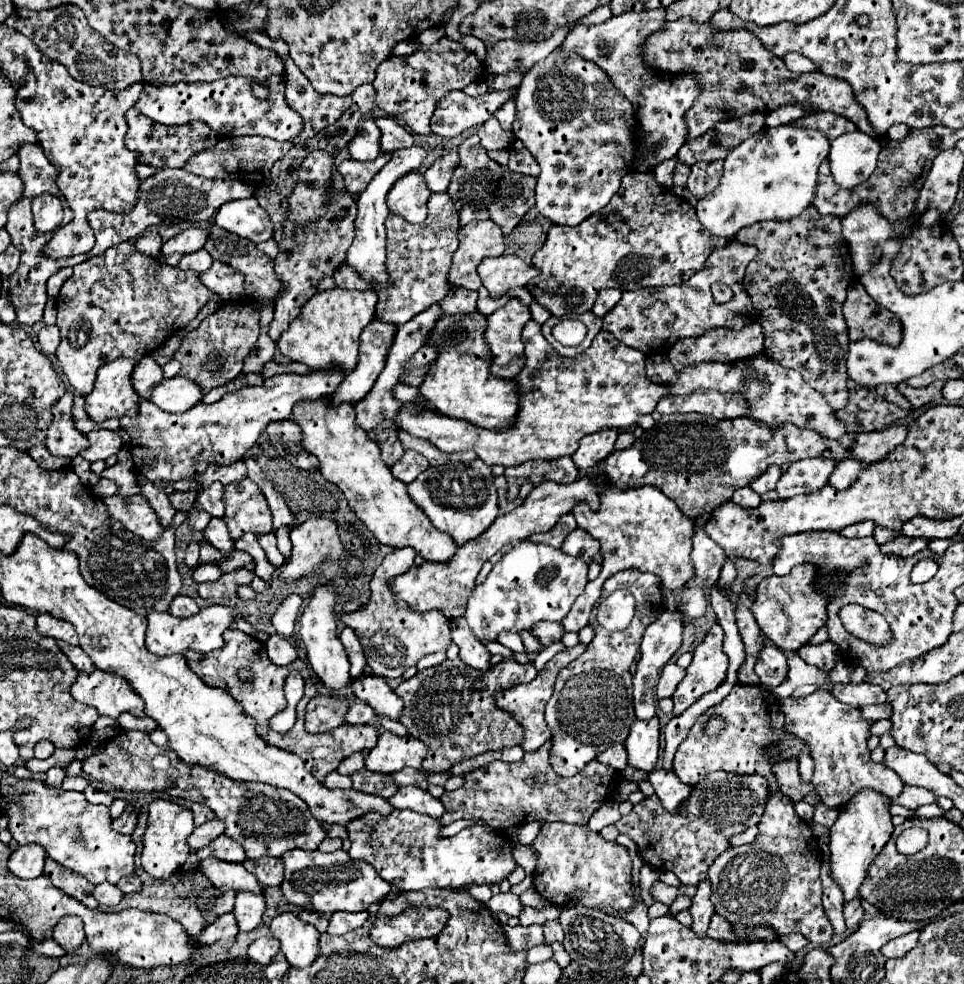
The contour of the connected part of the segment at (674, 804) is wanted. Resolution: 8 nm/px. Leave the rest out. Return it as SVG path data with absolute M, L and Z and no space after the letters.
M653 769L647 777L647 781L653 785L657 797L661 799L663 807L667 811L677 811L679 805L689 797L691 787L681 783L673 771L665 769Z

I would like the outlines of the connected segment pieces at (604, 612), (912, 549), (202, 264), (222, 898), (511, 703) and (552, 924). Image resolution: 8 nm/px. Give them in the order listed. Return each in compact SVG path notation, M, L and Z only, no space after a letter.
M617 589L601 601L597 609L597 623L607 631L621 631L629 627L635 615L635 599L629 591Z
M899 535L897 539L881 545L881 553L887 555L897 555L897 557L911 557L917 551L923 551L927 547L927 539L909 539L905 535Z
M201 249L201 251L197 251L197 253L189 253L189 255L185 255L183 259L181 259L181 263L179 263L179 269L185 269L185 271L195 271L195 273L205 273L209 267L211 267L211 263L213 263L213 257L205 251L205 249Z
M221 891L215 907L213 907L213 913L215 915L223 915L223 913L231 913L233 911L233 903L235 903L235 893L233 891Z
M575 645L575 647L571 647L571 649L563 649L561 653L557 653L549 663L547 663L547 667L543 669L543 671L539 671L537 673L537 677L531 681L531 683L521 683L521 685L513 685L511 689L509 689L509 695L497 695L497 699L495 699L495 703L497 703L497 707L501 707L503 711L509 711L511 715L513 715L513 719L517 719L517 723L521 723L521 727L523 727L523 741L521 741L521 749L523 751L537 751L545 741L549 741L549 737L551 737L551 731L549 731L549 727L547 727L547 723L545 723L545 705L547 705L547 701L549 701L549 697L551 697L551 693L553 693L553 687L555 687L555 679L557 679L557 675L559 675L559 671L563 669L563 667L567 667L569 665L569 661L575 661L579 655L583 655L583 651L585 651L585 645Z
M545 921L543 931L545 931L545 941L547 943L553 943L553 941L561 943L561 925L559 925L559 921Z

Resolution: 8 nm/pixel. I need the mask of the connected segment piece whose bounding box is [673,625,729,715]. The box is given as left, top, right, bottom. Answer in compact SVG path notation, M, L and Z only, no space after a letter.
M713 625L703 643L697 645L693 653L693 661L687 667L685 679L679 683L673 695L673 715L681 715L689 709L701 695L717 689L725 679L727 671L727 655L723 653L723 629Z

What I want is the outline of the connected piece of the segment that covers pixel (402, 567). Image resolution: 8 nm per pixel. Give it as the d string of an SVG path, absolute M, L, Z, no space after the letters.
M411 547L393 549L371 577L369 601L353 613L339 615L339 621L345 627L351 627L355 635L359 635L359 641L363 645L367 665L371 667L371 671L385 679L401 677L411 665L417 665L417 661L423 655L429 655L435 651L447 651L451 643L449 619L441 615L441 611L435 611L435 609L425 613L409 611L409 607L405 607L405 603L397 603L397 599L393 599L393 591L389 591L389 579L401 575L403 571L409 571L413 567L413 559L415 559L415 551Z

